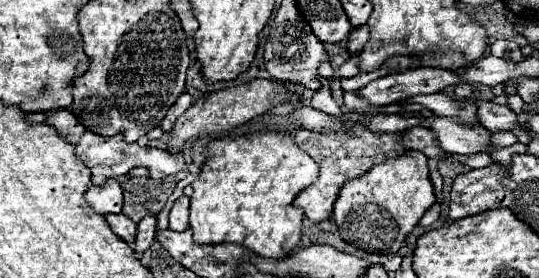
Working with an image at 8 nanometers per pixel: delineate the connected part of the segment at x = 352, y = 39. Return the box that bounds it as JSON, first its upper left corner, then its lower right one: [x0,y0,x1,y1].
[347,25,369,55]

